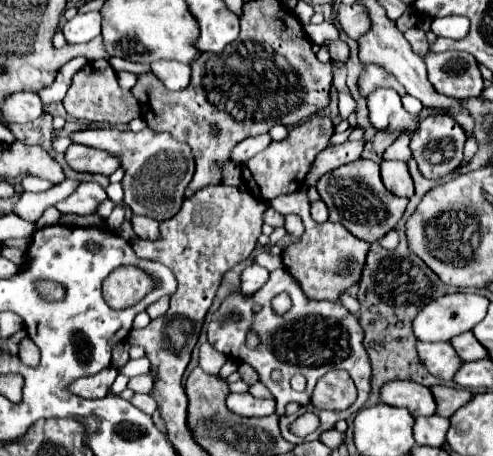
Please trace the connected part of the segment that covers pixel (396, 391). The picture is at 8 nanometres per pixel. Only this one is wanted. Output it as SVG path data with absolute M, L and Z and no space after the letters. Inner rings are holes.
M396 380L392 384L386 384L380 392L380 398L384 404L408 408L414 418L436 414L436 400L430 388L412 380Z

